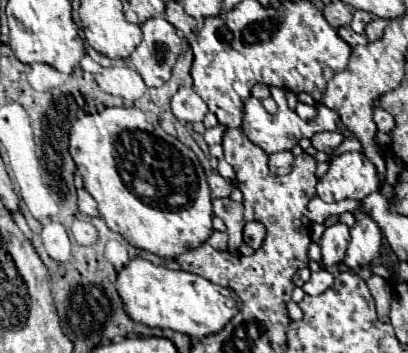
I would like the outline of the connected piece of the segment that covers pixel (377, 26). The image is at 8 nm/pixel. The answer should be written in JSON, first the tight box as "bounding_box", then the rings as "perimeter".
{"bounding_box":[365,18,385,42],"perimeter":[[[377,18],[377,20],[373,20],[371,24],[367,24],[365,26],[365,36],[373,42],[373,40],[379,40],[381,36],[383,36],[383,30],[385,30],[385,20],[383,18]]]}

